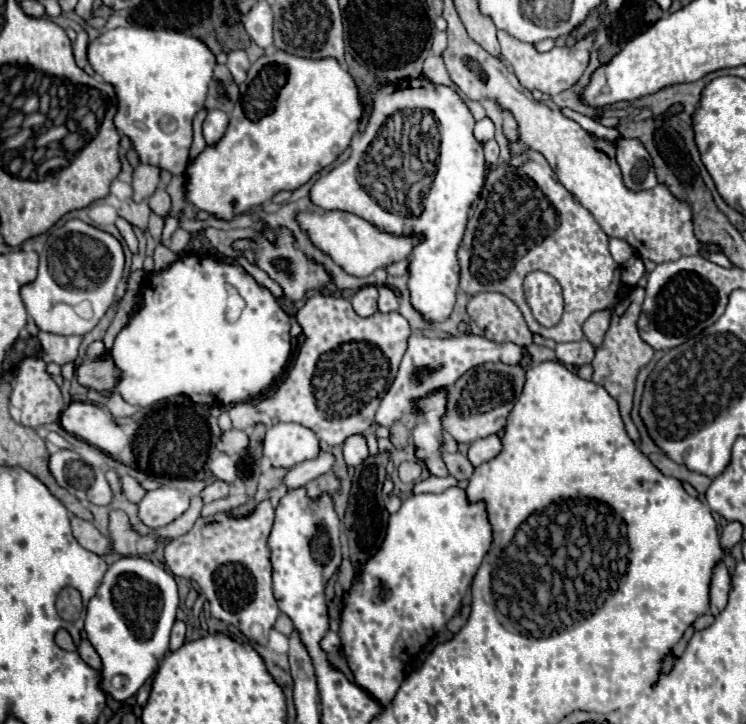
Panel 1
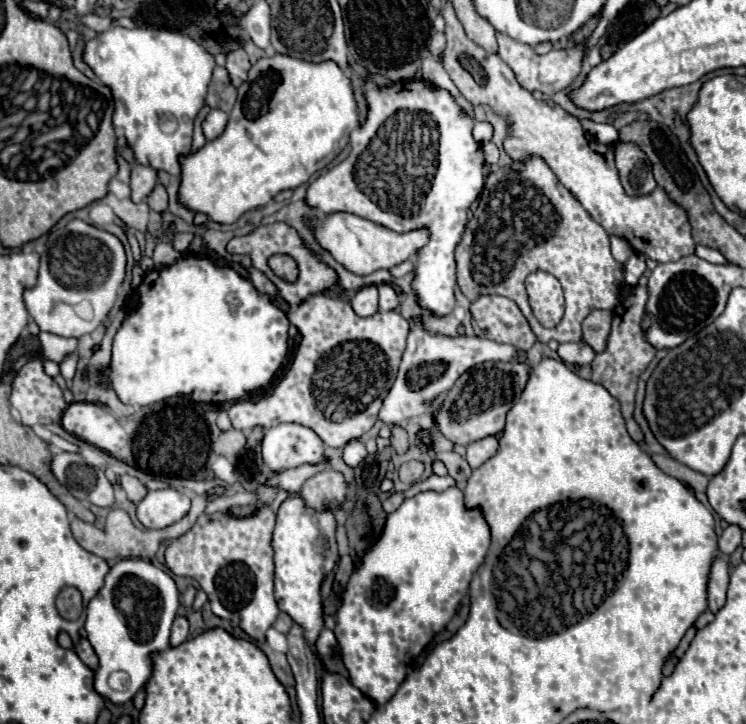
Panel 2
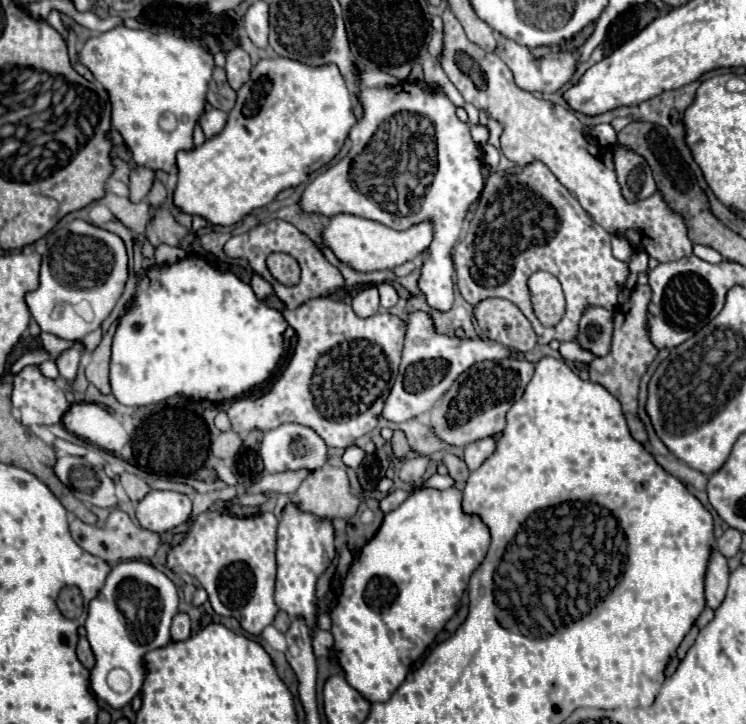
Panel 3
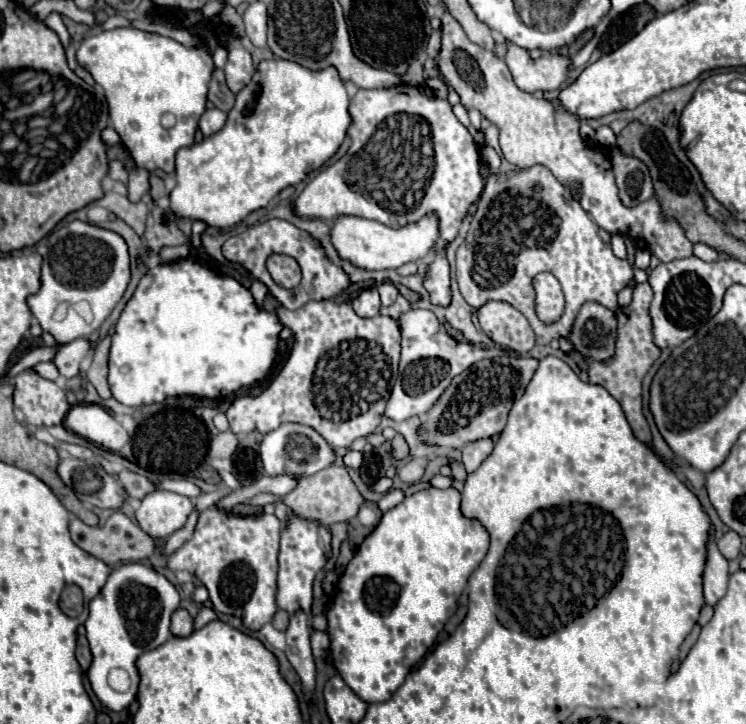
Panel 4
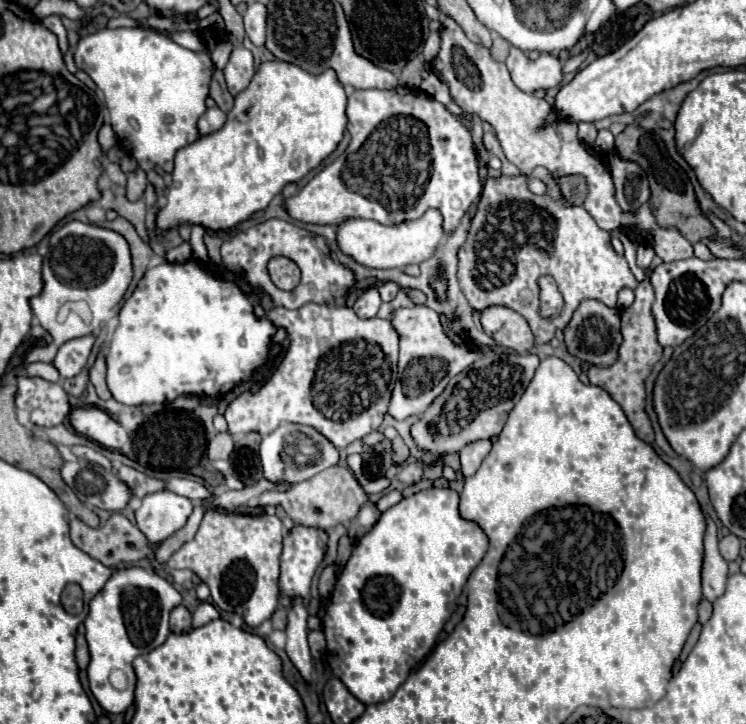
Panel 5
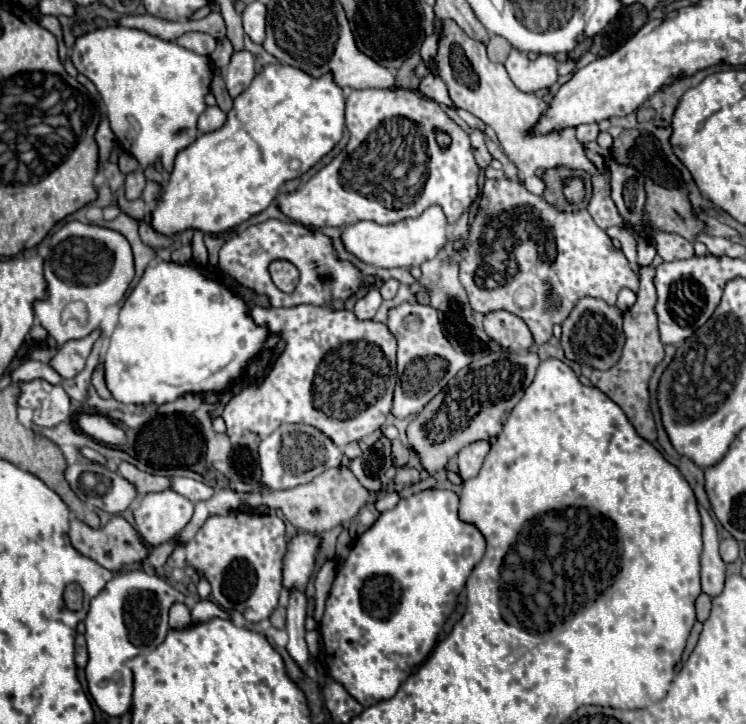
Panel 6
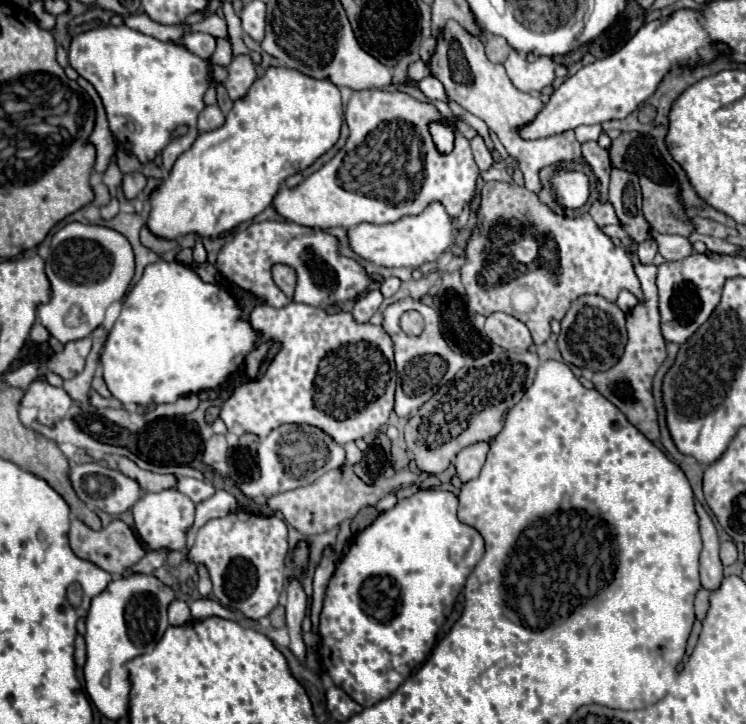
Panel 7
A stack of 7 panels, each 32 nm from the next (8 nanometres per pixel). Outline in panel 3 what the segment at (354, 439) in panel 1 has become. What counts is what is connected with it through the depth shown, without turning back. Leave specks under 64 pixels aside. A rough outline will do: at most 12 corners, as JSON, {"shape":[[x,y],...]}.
{"shape":[[350,446],[344,452],[344,464],[358,468],[364,450]]}

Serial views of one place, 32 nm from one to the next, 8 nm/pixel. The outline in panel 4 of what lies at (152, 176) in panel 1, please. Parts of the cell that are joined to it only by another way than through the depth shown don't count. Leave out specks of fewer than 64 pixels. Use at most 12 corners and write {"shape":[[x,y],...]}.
{"shape":[[134,168],[128,180],[128,200],[148,194],[148,170]]}

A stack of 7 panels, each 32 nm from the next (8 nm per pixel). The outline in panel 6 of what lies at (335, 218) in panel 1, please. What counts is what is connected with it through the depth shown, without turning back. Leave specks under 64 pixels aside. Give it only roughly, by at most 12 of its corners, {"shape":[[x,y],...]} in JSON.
{"shape":[[430,206],[396,224],[356,222],[344,246],[362,262],[420,266],[448,244]]}

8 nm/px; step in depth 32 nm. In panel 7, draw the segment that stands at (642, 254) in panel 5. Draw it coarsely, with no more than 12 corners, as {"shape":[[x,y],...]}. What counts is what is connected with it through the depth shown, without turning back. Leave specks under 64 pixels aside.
{"shape":[[644,240],[638,244],[638,258],[650,264],[656,256],[656,242]]}

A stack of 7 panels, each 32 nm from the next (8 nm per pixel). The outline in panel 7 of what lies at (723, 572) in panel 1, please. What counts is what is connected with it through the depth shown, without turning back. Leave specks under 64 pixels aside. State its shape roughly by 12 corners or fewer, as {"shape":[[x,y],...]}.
{"shape":[[696,500],[702,554],[700,578],[708,590],[718,588],[724,566],[718,558],[716,528]]}

